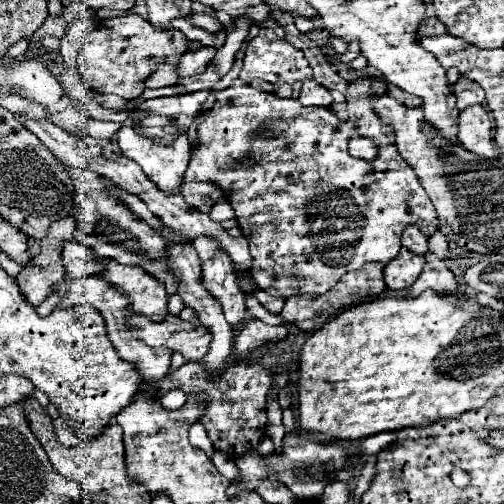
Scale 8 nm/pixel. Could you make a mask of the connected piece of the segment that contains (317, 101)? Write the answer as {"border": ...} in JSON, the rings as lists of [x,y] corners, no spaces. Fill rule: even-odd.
{"border":[[[306,80],[300,92],[300,104],[302,106],[330,106],[332,104],[332,96],[330,90],[320,86],[314,80]]]}

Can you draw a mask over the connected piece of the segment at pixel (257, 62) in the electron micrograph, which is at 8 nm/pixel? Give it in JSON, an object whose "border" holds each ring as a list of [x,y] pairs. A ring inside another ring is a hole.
{"border":[[[262,28],[260,34],[248,42],[246,56],[244,56],[244,66],[242,66],[242,72],[240,72],[240,80],[246,82],[246,84],[250,84],[256,78],[268,80],[272,84],[282,84],[282,82],[294,84],[298,80],[312,78],[312,68],[310,68],[308,60],[304,58],[302,50],[294,48],[288,40],[278,38],[272,32],[272,28]]]}

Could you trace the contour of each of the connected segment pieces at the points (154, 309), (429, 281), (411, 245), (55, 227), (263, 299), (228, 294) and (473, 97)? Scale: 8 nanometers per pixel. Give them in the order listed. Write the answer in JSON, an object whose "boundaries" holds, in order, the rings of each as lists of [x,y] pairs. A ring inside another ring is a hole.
{"boundaries":[[[[102,260],[102,278],[118,288],[130,300],[130,310],[148,320],[164,320],[168,314],[168,294],[164,284],[140,266],[124,266],[114,260]]],[[[426,254],[426,268],[422,272],[422,278],[412,288],[408,288],[406,296],[408,298],[410,296],[418,296],[424,288],[432,288],[432,290],[436,290],[442,296],[456,296],[456,304],[464,304],[464,300],[468,300],[468,296],[460,288],[454,272],[448,270],[442,260],[438,260],[438,258],[434,260],[434,258],[436,258],[434,254]]],[[[408,226],[402,232],[402,246],[414,254],[426,254],[426,236],[416,226]]],[[[72,216],[50,224],[48,234],[40,242],[40,254],[34,256],[32,264],[16,276],[18,286],[30,304],[40,306],[44,298],[52,294],[54,286],[64,280],[66,272],[64,262],[60,260],[60,252],[64,248],[64,242],[72,240],[72,232],[76,232],[76,220],[72,220]]],[[[256,288],[256,292],[252,292],[252,296],[254,296],[268,312],[272,312],[272,314],[280,314],[280,310],[282,310],[282,306],[284,306],[284,300],[282,300],[282,298],[272,298],[272,296],[264,294],[260,288]]],[[[198,236],[192,240],[198,258],[202,262],[202,284],[222,304],[228,324],[236,326],[248,320],[244,306],[244,292],[240,292],[234,278],[234,264],[226,252],[220,250],[218,242]]],[[[460,78],[452,86],[452,90],[454,90],[454,96],[458,100],[458,110],[464,110],[466,106],[482,104],[484,102],[484,90],[476,82],[472,82],[468,78]]]]}

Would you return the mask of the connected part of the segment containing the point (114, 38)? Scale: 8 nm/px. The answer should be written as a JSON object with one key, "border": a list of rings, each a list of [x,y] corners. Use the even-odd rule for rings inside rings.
{"border":[[[128,10],[124,16],[104,18],[96,30],[92,30],[80,38],[80,42],[78,42],[78,50],[80,50],[78,70],[80,70],[82,80],[92,90],[96,90],[100,94],[118,94],[118,96],[132,94],[132,98],[136,98],[142,94],[144,80],[152,74],[156,64],[160,64],[160,62],[178,64],[178,58],[180,58],[180,54],[186,52],[186,46],[188,46],[188,40],[184,38],[182,32],[178,32],[178,30],[156,30],[140,14],[134,14],[132,10]]]}

